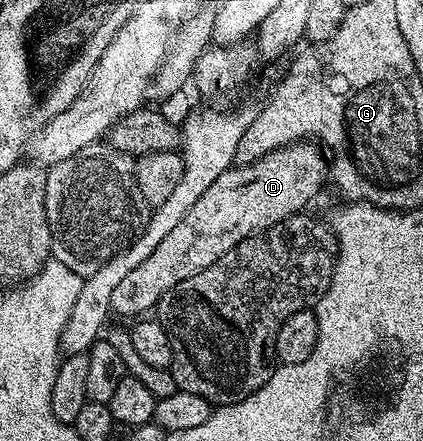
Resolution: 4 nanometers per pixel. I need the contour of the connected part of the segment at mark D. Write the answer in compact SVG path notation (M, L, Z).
M312 141L291 143L285 147L279 147L266 157L255 159L253 163L241 163L229 167L228 171L222 173L210 185L210 189L206 189L206 193L202 193L202 197L198 197L194 209L190 209L190 213L186 213L186 217L182 217L182 222L176 228L170 229L170 233L166 233L166 237L162 237L158 249L154 249L154 253L150 253L150 257L146 257L146 261L142 261L142 265L138 265L138 269L126 273L126 278L115 287L114 293L110 297L113 312L117 316L119 314L136 315L132 317L140 317L151 312L155 308L156 302L170 289L174 289L174 285L186 281L186 277L190 277L210 265L214 265L214 261L218 261L218 257L230 253L230 249L234 249L242 240L263 233L266 229L278 225L278 221L282 221L286 217L301 214L307 208L304 206L323 189L324 183L326 187L329 177L329 160L326 158L325 152Z

